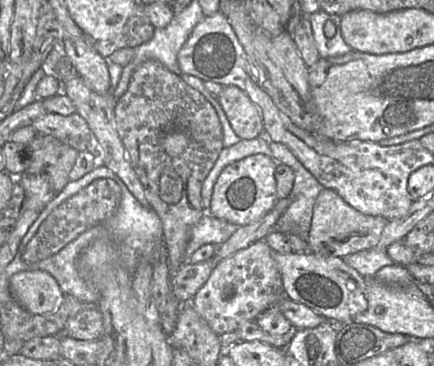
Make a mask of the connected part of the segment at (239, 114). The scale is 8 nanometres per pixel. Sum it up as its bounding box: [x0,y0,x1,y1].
[218,85,264,140]

